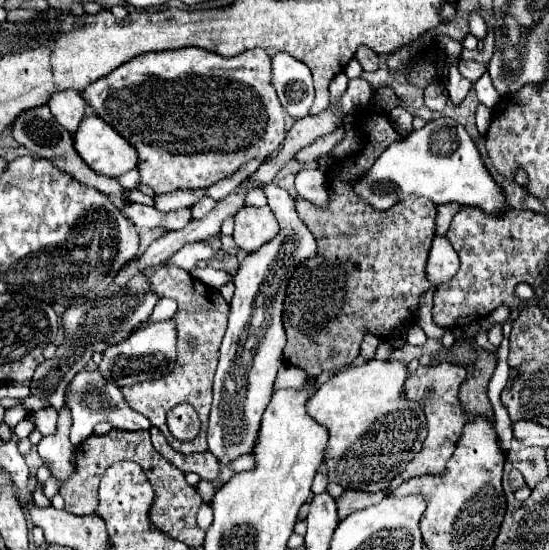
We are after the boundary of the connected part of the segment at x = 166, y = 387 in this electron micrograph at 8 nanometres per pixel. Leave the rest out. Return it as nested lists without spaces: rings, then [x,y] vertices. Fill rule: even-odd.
[[[159,268],[153,270],[151,274],[147,274],[147,280],[151,280],[151,290],[159,296],[159,298],[175,298],[179,304],[177,314],[173,316],[175,326],[177,326],[177,362],[175,368],[169,376],[165,376],[163,380],[155,380],[155,382],[139,382],[133,384],[129,388],[121,388],[123,398],[127,400],[129,408],[133,408],[135,412],[147,416],[151,420],[153,426],[157,426],[163,436],[167,438],[167,442],[183,452],[183,454],[191,454],[191,452],[205,452],[205,432],[207,432],[207,422],[209,422],[209,410],[211,410],[211,398],[213,398],[213,374],[217,368],[217,360],[219,360],[219,344],[223,340],[223,332],[227,328],[227,318],[229,318],[229,304],[225,302],[225,298],[219,294],[219,290],[205,286],[203,282],[193,282],[191,286],[191,276],[189,272],[181,270],[181,268]],[[193,336],[197,340],[197,348],[193,352],[189,352],[187,348],[187,338]],[[177,404],[191,404],[201,420],[201,430],[193,440],[179,440],[175,438],[167,424],[165,424],[165,416],[171,408],[175,408]]]

